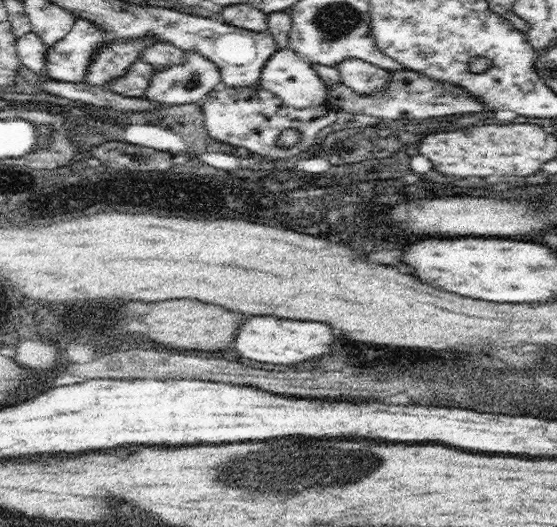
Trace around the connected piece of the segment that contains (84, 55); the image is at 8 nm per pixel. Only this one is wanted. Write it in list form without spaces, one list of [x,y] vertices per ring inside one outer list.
[[[76,16],[71,32],[48,47],[46,75],[56,81],[81,83],[94,61],[92,56],[109,41],[96,24]]]

